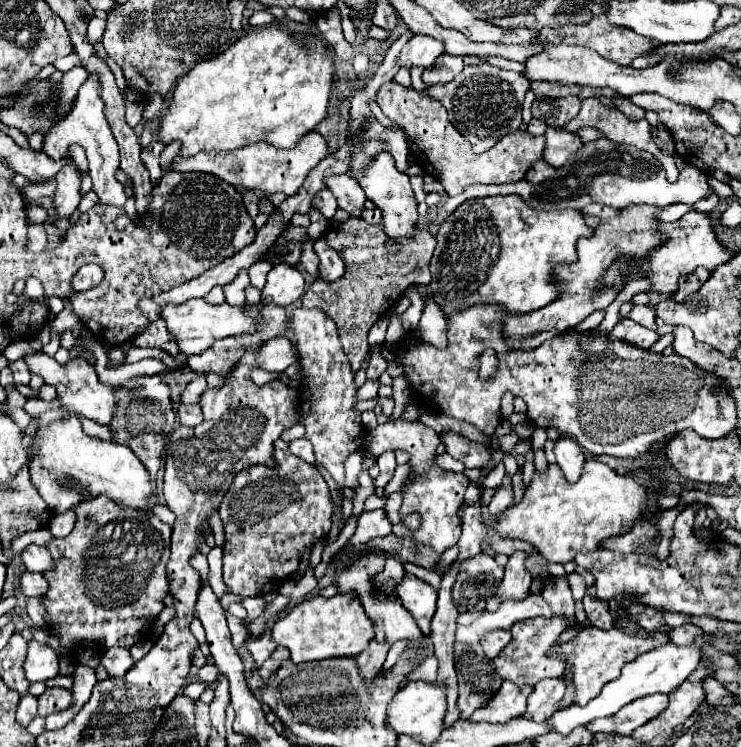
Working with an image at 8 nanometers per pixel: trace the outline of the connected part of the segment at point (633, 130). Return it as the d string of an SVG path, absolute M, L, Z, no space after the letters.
M585 99L583 101L583 107L581 107L581 111L579 111L579 115L575 117L575 119L571 119L563 129L567 129L567 131L577 131L577 129L581 129L581 127L595 127L595 129L599 129L607 139L611 139L611 141L615 141L615 143L625 143L625 145L635 145L635 147L639 147L639 149L643 149L643 151L649 151L649 153L653 153L659 161L661 161L661 165L665 167L665 173L667 173L667 181L675 181L677 177L679 177L679 171L677 171L677 167L675 167L675 163L673 163L673 155L663 155L659 149L657 149L657 145L653 143L653 139L651 139L651 133L649 133L649 123L645 121L645 119L639 119L639 121L633 121L633 119L629 119L629 117L625 117L619 109L613 109L613 107L609 107L609 105L605 105L605 103L601 103L599 99Z

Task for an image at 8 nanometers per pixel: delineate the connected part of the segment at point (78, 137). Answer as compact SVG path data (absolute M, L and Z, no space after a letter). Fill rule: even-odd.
M89 73L85 83L81 85L77 97L75 97L73 111L67 115L65 121L59 121L57 125L53 125L51 131L45 135L43 151L49 157L63 159L69 145L73 145L73 143L81 145L85 149L85 153L87 153L87 159L89 159L89 175L93 179L93 191L97 193L99 203L123 207L125 201L127 201L125 185L121 185L115 179L115 171L119 169L119 149L117 149L117 141L115 141L115 137L111 133L111 127L107 125L107 117L105 117L103 109L105 109L105 103L103 103L101 93L99 93L99 75Z

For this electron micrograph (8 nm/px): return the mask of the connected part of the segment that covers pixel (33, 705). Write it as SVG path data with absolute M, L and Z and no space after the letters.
M25 693L17 707L17 721L27 727L35 715L37 715L37 697L33 697L31 693Z

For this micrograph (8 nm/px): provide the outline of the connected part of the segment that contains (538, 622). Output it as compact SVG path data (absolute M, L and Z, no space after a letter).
M553 615L553 617L535 617L535 619L527 619L527 621L519 621L511 627L511 643L507 645L507 649L503 649L497 657L495 657L495 669L497 673L513 683L519 685L535 685L541 679L547 677L561 677L565 671L565 663L559 657L549 655L553 645L557 643L559 635L567 629L567 617L563 615Z

